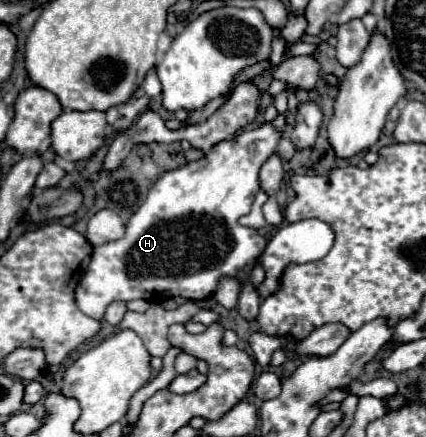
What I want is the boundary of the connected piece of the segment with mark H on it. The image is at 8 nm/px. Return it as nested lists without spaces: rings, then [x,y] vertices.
[[[278,115],[272,125],[262,125],[254,131],[244,131],[230,141],[220,141],[212,151],[200,161],[192,161],[184,167],[164,173],[150,189],[146,201],[130,217],[126,225],[126,235],[118,241],[94,247],[90,265],[84,277],[76,285],[76,305],[78,309],[102,321],[106,307],[112,301],[134,301],[146,299],[152,303],[172,297],[204,299],[216,289],[216,283],[224,275],[232,275],[238,281],[246,279],[246,265],[254,263],[266,247],[266,239],[248,227],[238,223],[240,215],[250,211],[254,193],[260,191],[258,171],[262,163],[274,153],[278,137],[284,131],[284,115]]]

